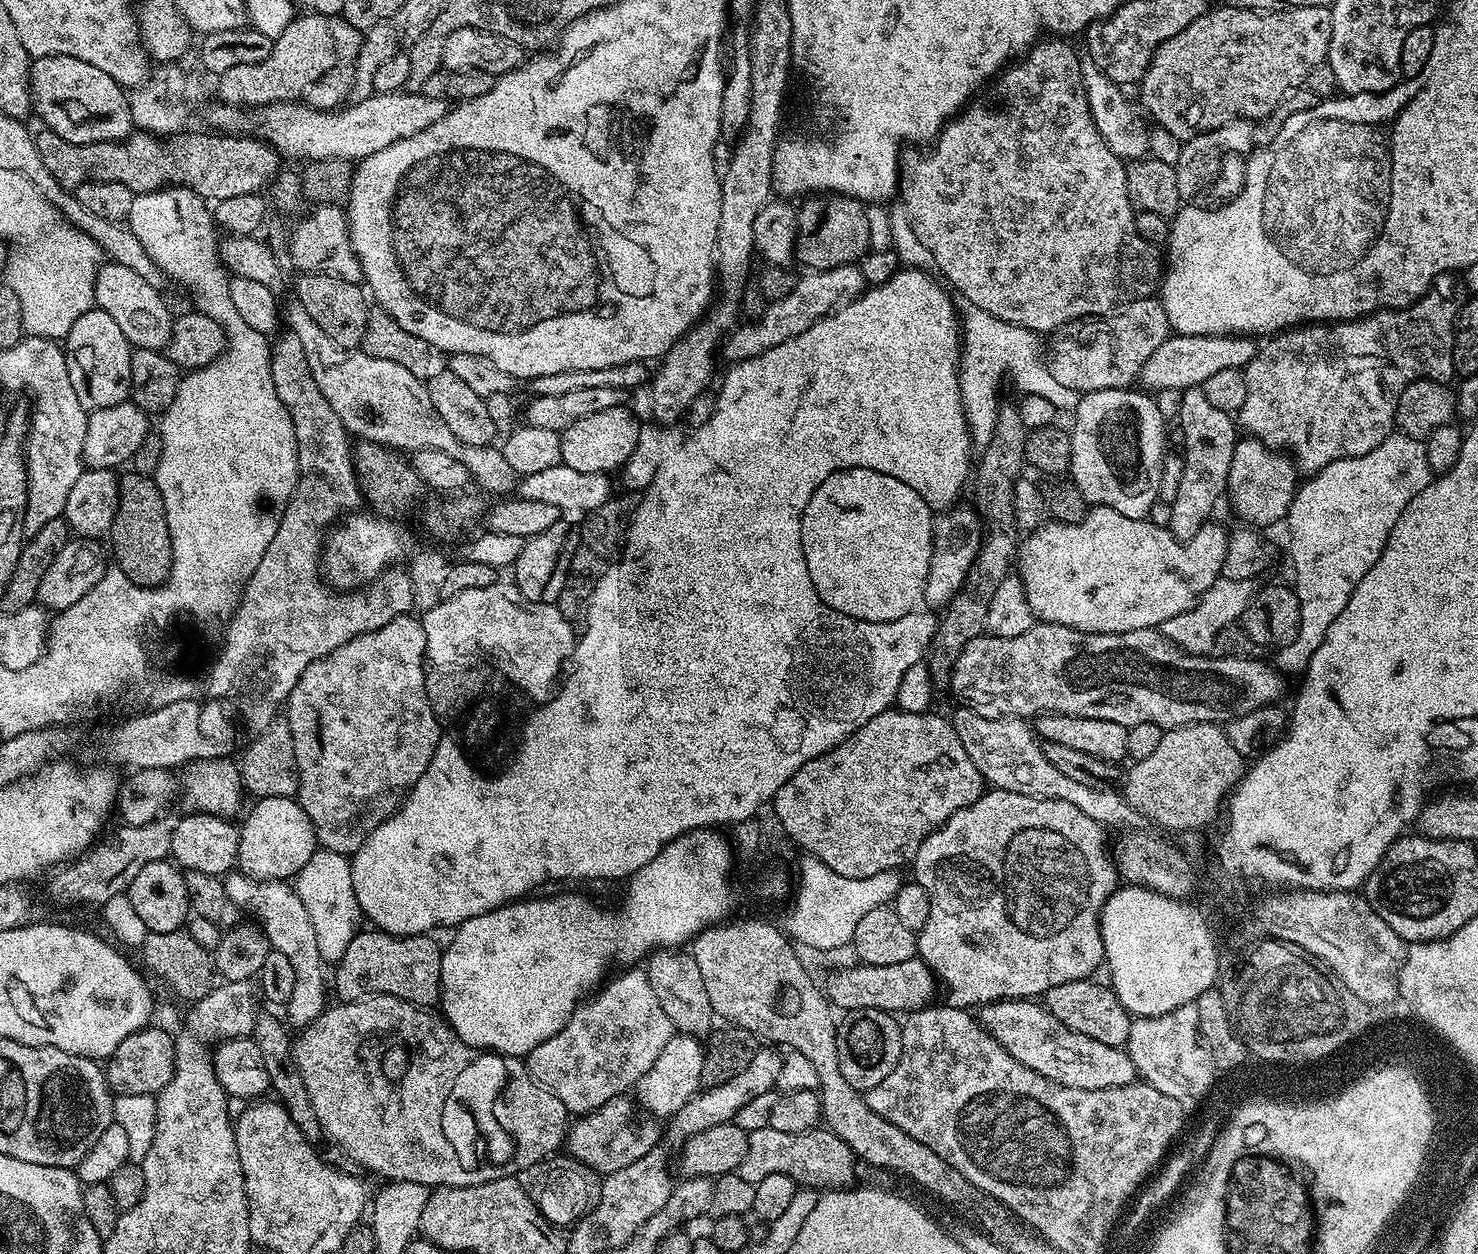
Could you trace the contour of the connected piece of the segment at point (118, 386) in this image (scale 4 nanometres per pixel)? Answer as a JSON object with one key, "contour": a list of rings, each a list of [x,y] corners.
{"contour":[[[98,307],[82,314],[82,318],[70,326],[70,334],[64,337],[62,347],[66,370],[70,370],[70,383],[74,385],[74,394],[78,394],[78,402],[82,402],[84,408],[118,406],[129,399],[132,390],[130,358],[134,349],[110,314]]]}

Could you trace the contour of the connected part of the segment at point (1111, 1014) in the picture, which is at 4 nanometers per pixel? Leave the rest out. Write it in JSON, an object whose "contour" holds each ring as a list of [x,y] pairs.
{"contour":[[[1095,979],[1062,982],[1062,986],[1054,986],[1044,993],[1042,1003],[1062,1026],[1074,1030],[1078,1034],[1086,1034],[1086,1038],[1094,1038],[1094,1042],[1106,1042],[1106,1046],[1123,1049],[1130,1038],[1130,1026],[1133,1017],[1118,1002],[1115,992],[1107,983],[1095,984]]]}

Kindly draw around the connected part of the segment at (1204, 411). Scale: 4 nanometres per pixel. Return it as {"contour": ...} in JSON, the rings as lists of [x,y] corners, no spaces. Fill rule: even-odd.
{"contour":[[[1203,387],[1185,388],[1178,417],[1182,440],[1182,479],[1171,506],[1168,530],[1176,540],[1187,543],[1209,523],[1211,512],[1228,487],[1230,461],[1238,439],[1238,424],[1229,413],[1217,410],[1206,399]],[[1237,432],[1237,433],[1236,433]]]}

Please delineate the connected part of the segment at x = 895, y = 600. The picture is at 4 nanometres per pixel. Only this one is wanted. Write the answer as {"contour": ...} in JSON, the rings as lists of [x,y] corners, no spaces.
{"contour":[[[847,468],[841,472],[830,474],[818,490],[806,502],[806,510],[802,514],[802,554],[806,558],[806,570],[810,570],[810,582],[814,582],[814,590],[834,610],[862,622],[894,622],[894,618],[902,618],[902,614],[910,614],[921,603],[924,595],[924,583],[930,574],[932,550],[934,547],[934,510],[928,505],[927,499],[918,494],[916,488],[910,487],[898,478],[890,478],[890,474],[882,474],[878,470],[865,468]]]}

